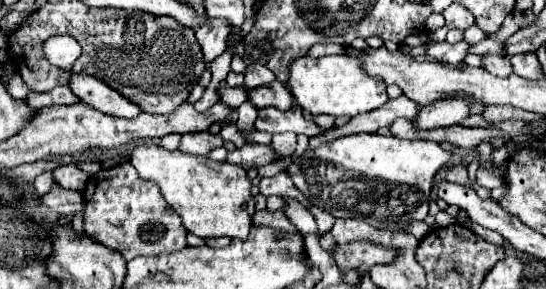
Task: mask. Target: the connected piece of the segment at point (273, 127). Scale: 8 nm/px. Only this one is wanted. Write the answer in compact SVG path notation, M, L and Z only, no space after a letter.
M272 106L260 108L254 128L268 132L268 134L278 134L278 132L296 132L296 134L306 134L306 136L322 134L322 130L314 122L304 120L300 108L286 110L286 112L272 108Z

